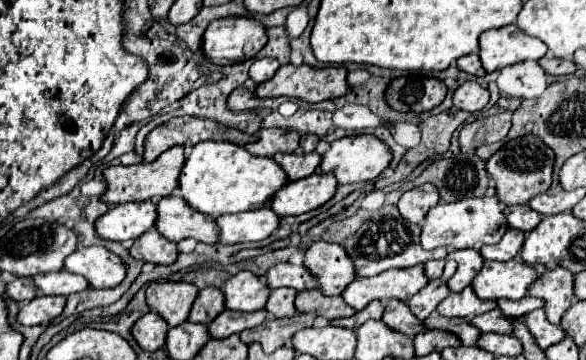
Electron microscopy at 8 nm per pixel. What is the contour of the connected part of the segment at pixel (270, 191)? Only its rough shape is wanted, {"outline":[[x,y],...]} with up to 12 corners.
{"outline":[[201,141],[179,193],[217,219],[263,207],[287,173],[273,157]]}

